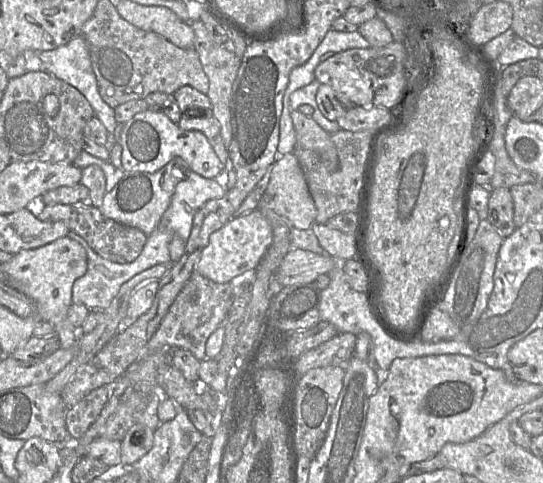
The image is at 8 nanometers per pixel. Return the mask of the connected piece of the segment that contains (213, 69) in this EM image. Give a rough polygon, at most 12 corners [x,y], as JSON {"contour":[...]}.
{"contour":[[191,21],[194,49],[209,79],[212,116],[228,151],[231,93],[241,58]]}

